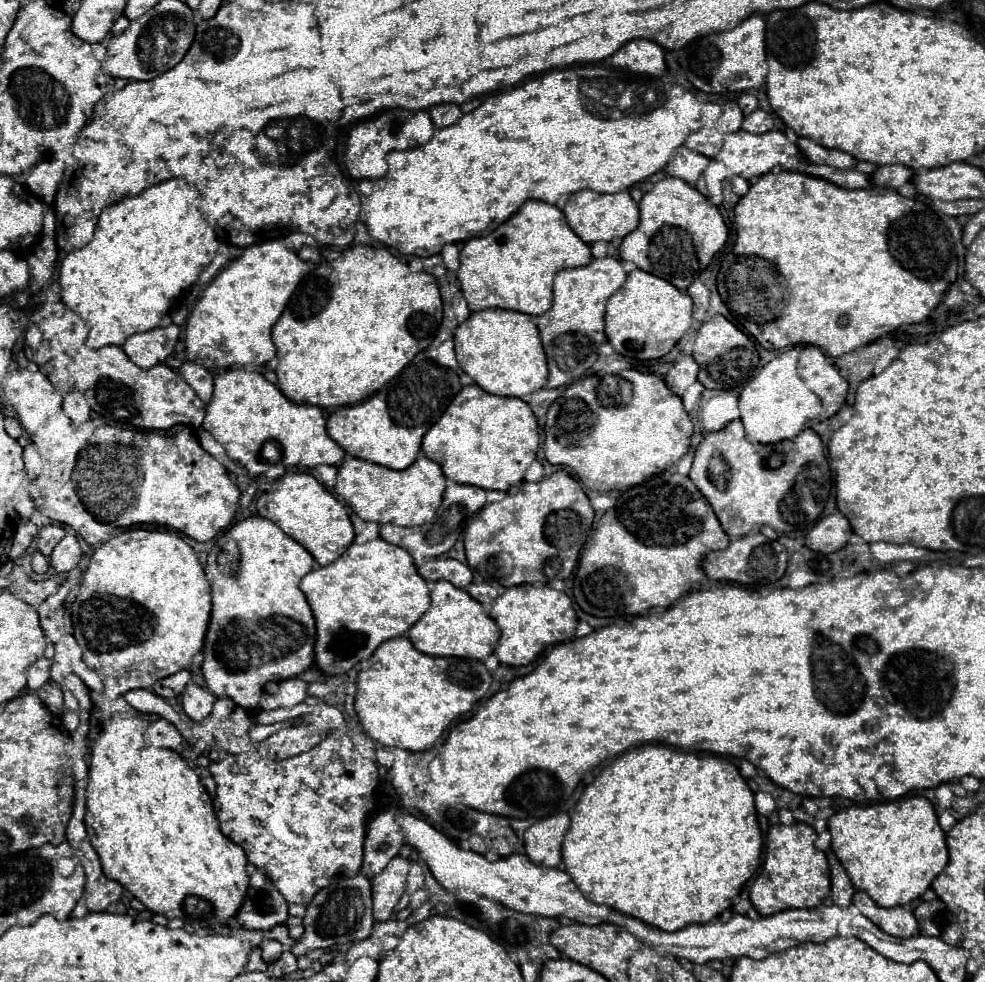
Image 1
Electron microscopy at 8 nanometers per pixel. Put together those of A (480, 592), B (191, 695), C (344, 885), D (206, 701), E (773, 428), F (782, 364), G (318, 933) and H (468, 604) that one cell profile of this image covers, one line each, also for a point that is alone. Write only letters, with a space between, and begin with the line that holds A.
A
B D
C G
E F
H

